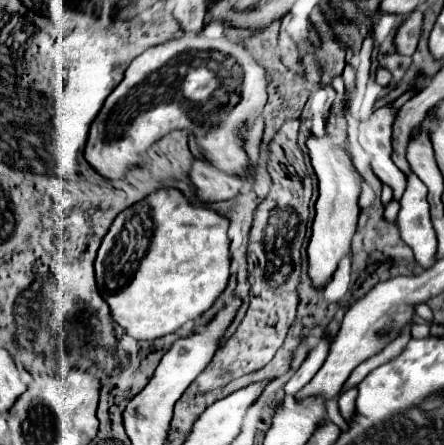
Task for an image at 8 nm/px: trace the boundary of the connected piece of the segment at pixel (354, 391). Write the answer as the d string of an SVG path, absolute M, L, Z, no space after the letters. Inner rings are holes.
M358 387L346 389L340 399L338 399L338 407L340 407L340 415L344 419L350 419L354 415L354 407L356 407L356 397L358 397Z

